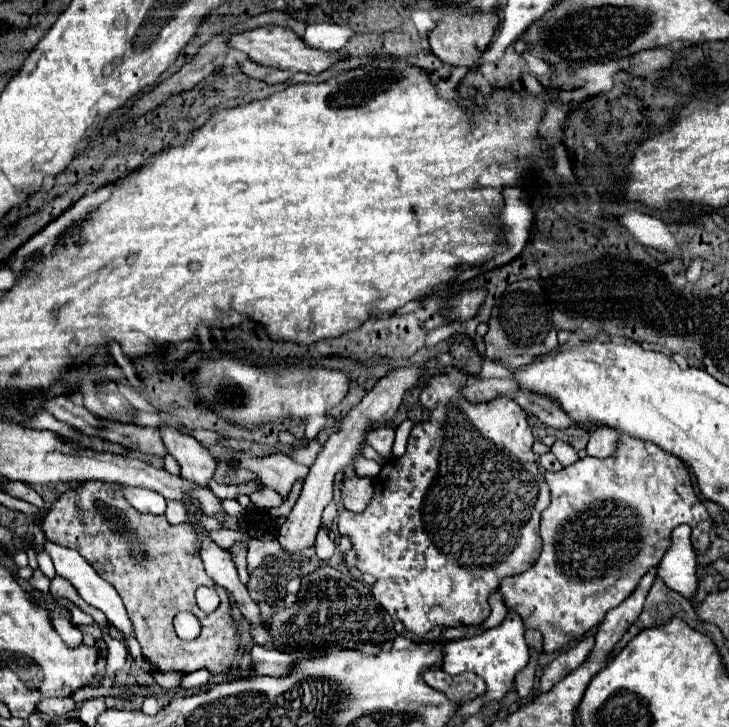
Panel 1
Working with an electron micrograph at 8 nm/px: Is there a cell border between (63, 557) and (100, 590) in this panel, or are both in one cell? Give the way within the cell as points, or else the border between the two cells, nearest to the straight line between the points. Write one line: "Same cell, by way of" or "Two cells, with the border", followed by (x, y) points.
Same cell, by way of (86, 568)

